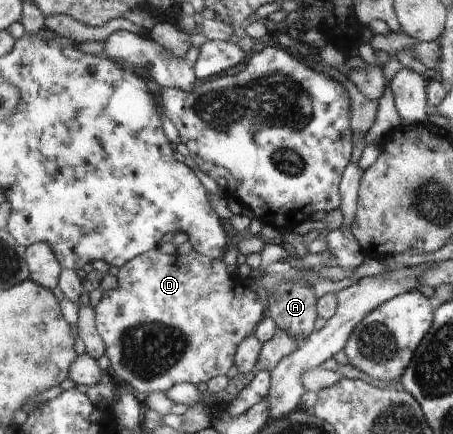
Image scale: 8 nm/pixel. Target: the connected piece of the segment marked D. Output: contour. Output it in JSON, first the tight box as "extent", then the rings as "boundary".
{"extent":[95,246,263,395],"boundary":[[[159,246],[133,258],[127,265],[114,270],[118,287],[102,294],[95,307],[95,323],[106,345],[110,374],[114,381],[125,381],[141,395],[165,393],[177,383],[208,382],[217,376],[227,375],[233,365],[235,349],[249,335],[263,317],[263,303],[253,290],[235,287],[229,279],[224,260],[209,259],[199,251],[185,255],[165,254]]]}

